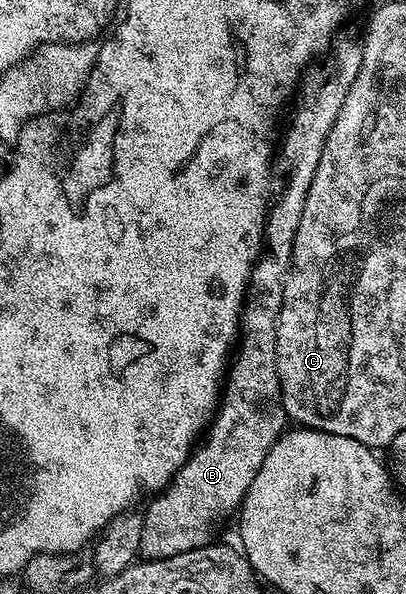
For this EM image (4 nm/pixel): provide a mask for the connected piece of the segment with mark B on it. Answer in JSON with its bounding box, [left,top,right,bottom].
[139,39,363,560]

